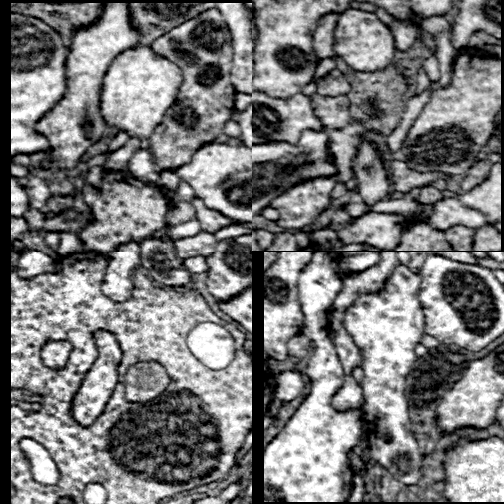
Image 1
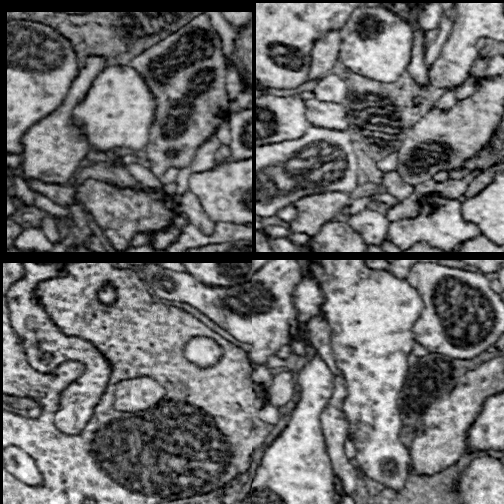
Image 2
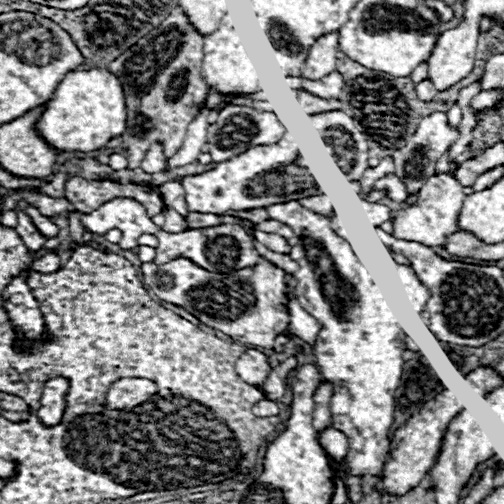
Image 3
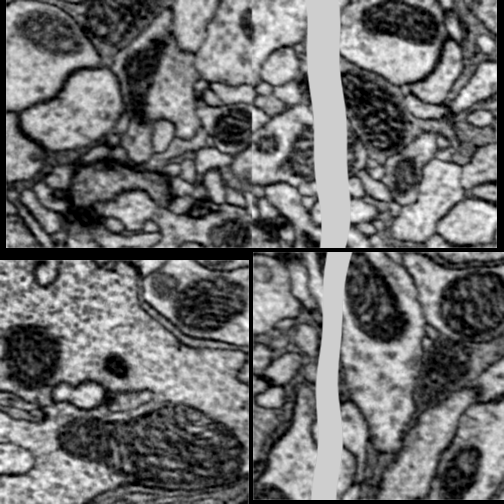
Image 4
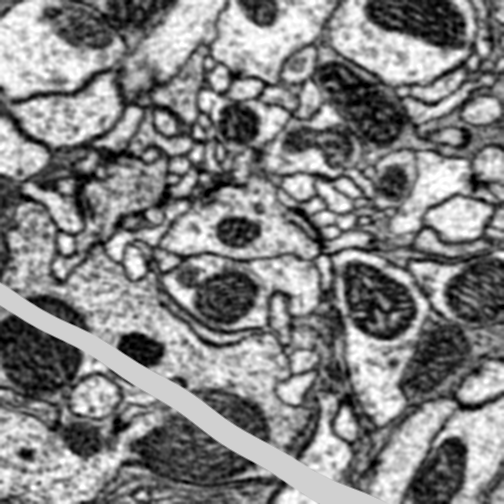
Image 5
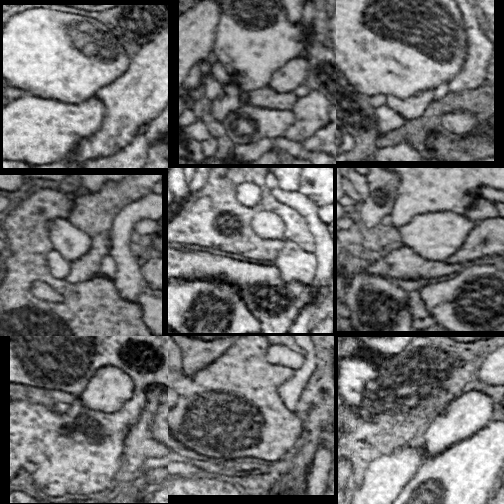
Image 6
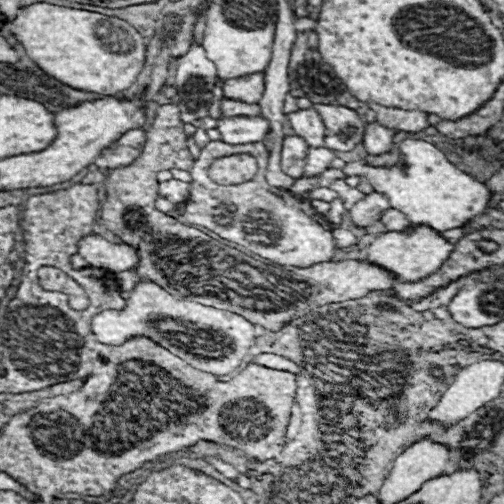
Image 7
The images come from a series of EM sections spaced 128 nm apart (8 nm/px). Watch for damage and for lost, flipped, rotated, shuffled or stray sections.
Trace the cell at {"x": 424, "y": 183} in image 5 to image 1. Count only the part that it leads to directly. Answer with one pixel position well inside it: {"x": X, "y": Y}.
{"x": 449, "y": 213}

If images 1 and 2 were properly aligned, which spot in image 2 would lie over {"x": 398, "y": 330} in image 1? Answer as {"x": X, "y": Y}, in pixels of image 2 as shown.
{"x": 387, "y": 339}

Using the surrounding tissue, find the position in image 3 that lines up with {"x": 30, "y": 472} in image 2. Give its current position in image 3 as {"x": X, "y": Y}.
{"x": 9, "y": 473}

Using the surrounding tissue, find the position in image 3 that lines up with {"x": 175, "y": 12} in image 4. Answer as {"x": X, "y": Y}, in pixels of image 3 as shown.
{"x": 173, "y": 21}

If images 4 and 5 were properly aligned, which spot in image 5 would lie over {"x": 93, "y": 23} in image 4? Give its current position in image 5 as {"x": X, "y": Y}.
{"x": 107, "y": 14}

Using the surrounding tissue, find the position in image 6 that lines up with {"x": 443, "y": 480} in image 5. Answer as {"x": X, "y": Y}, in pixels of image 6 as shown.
{"x": 435, "y": 498}

